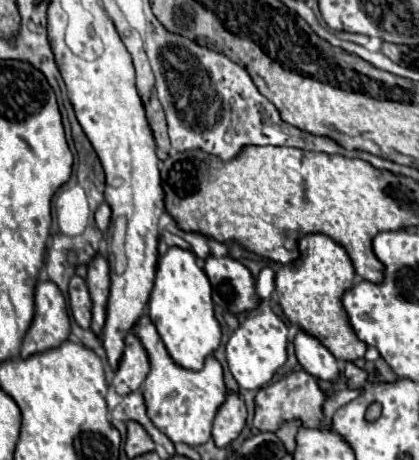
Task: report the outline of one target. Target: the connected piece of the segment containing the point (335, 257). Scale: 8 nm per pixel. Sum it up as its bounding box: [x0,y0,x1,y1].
[276,235,368,361]

